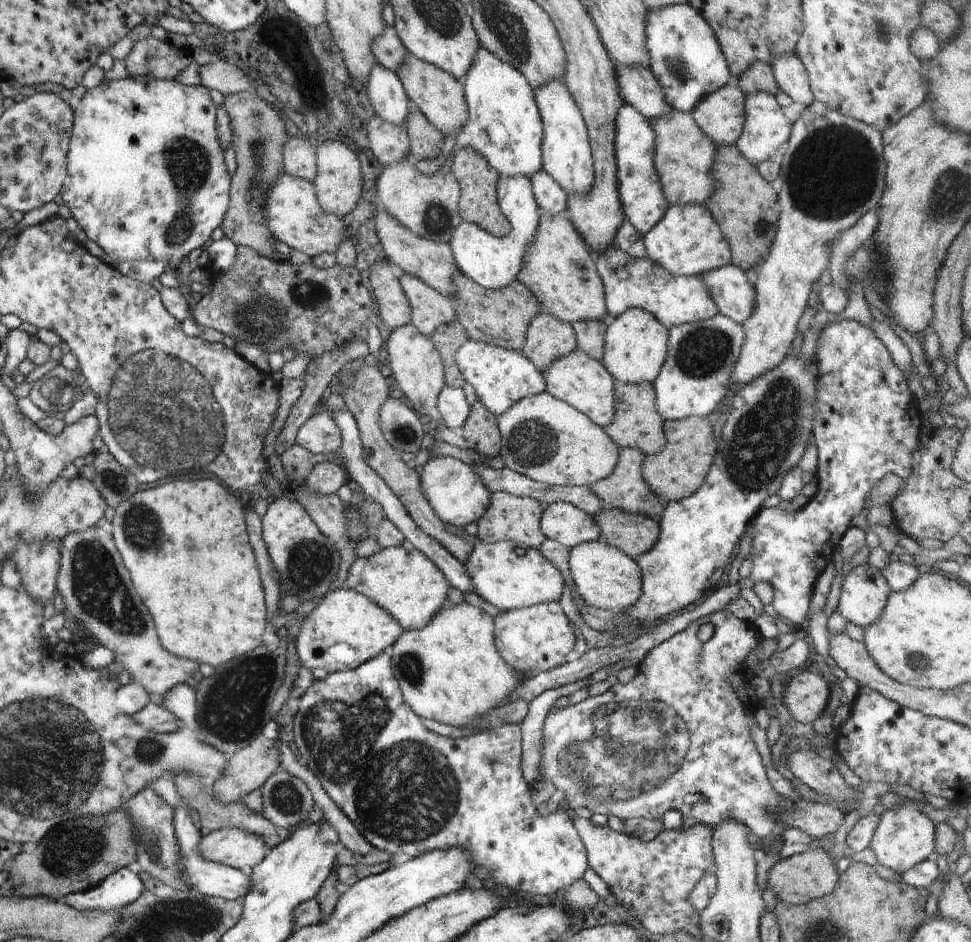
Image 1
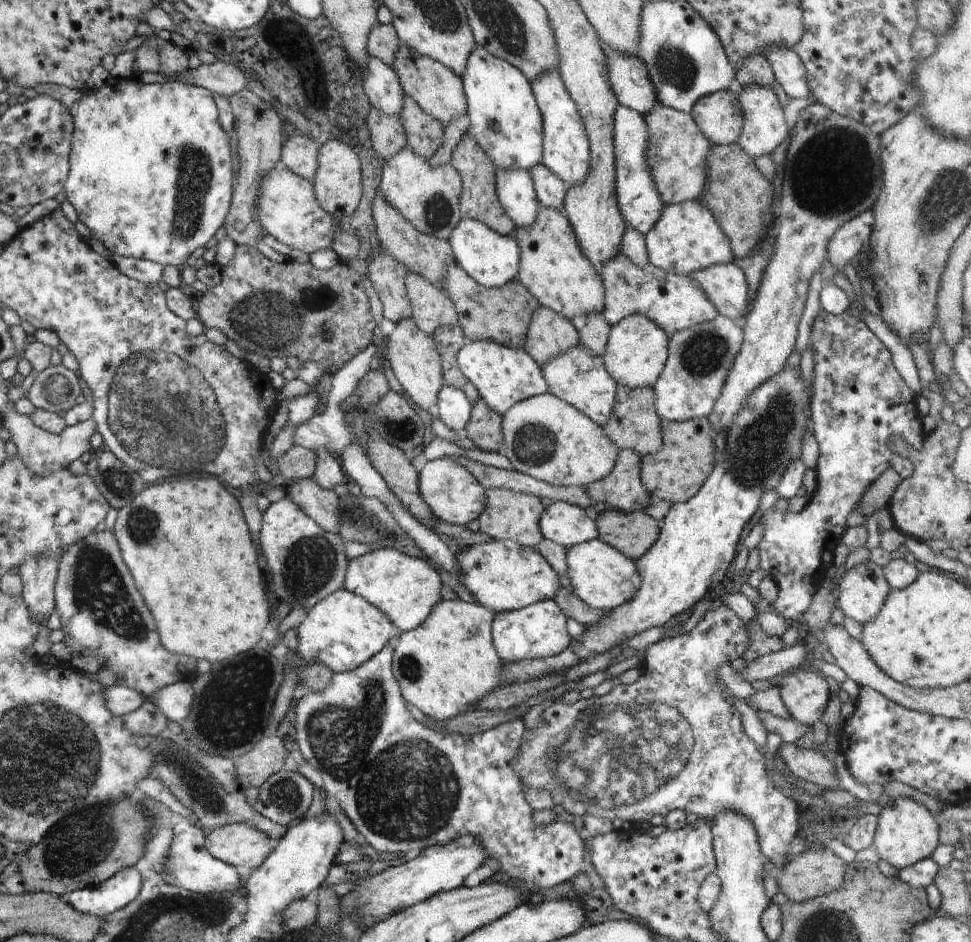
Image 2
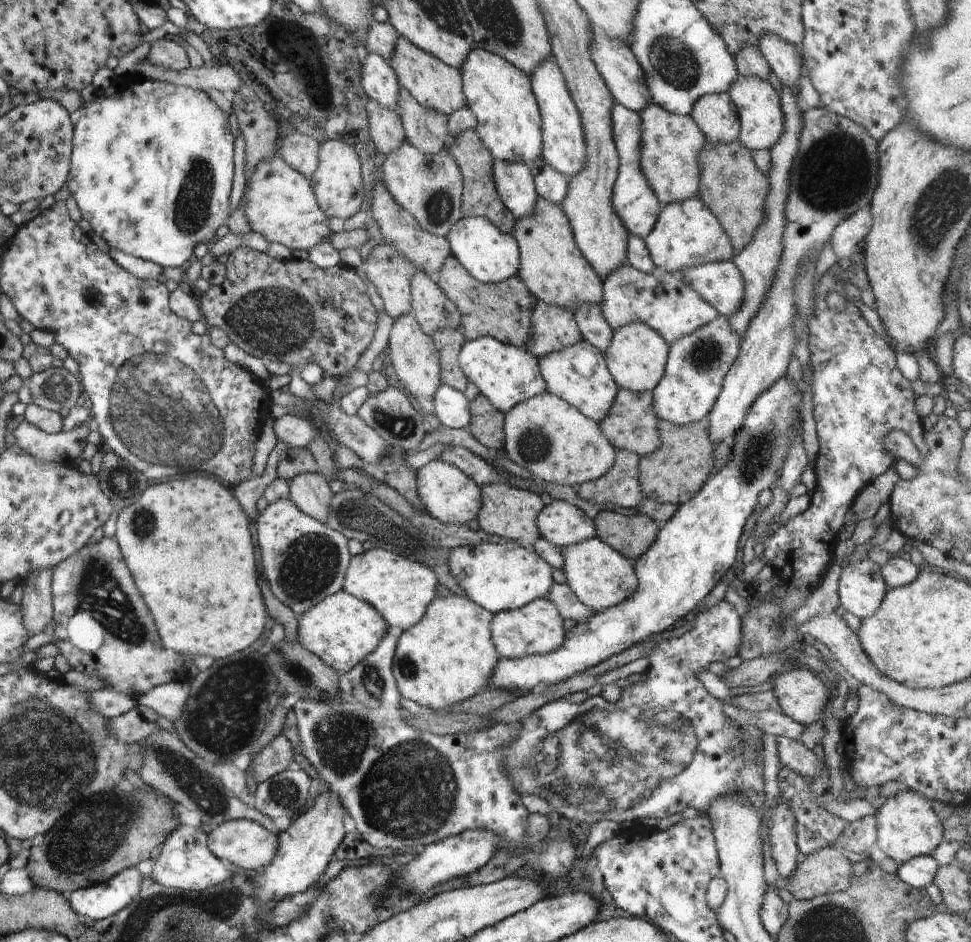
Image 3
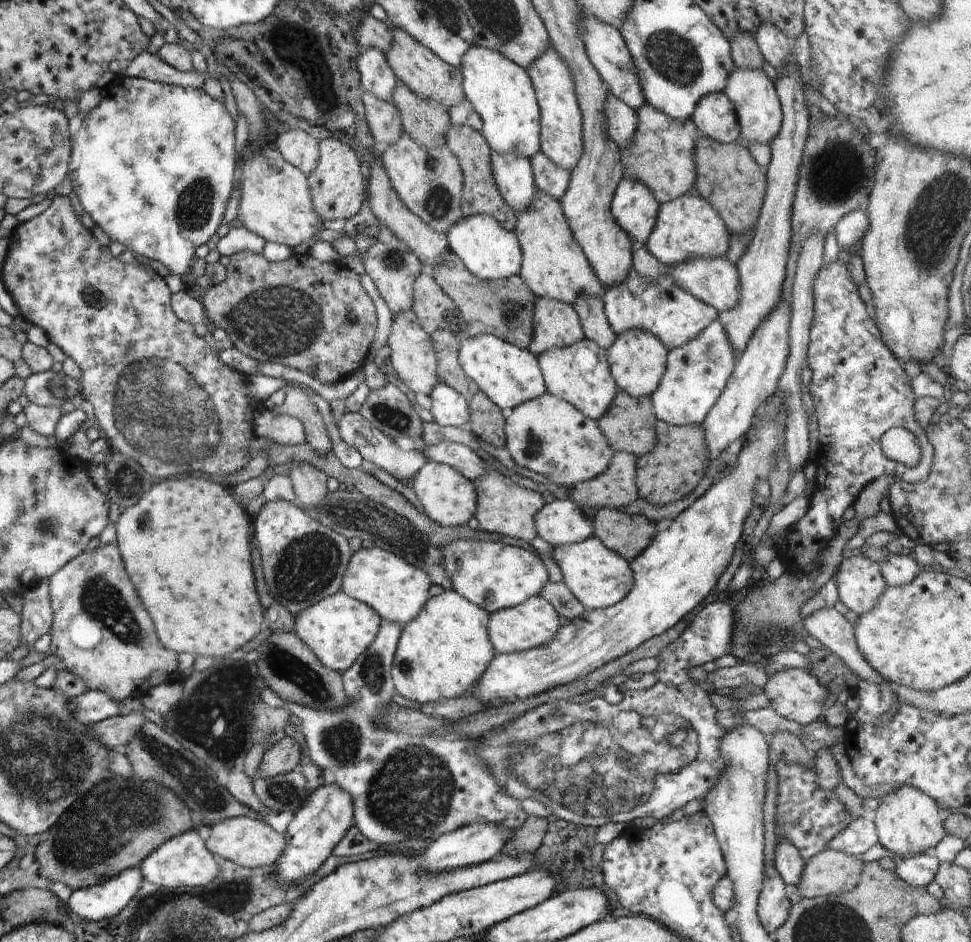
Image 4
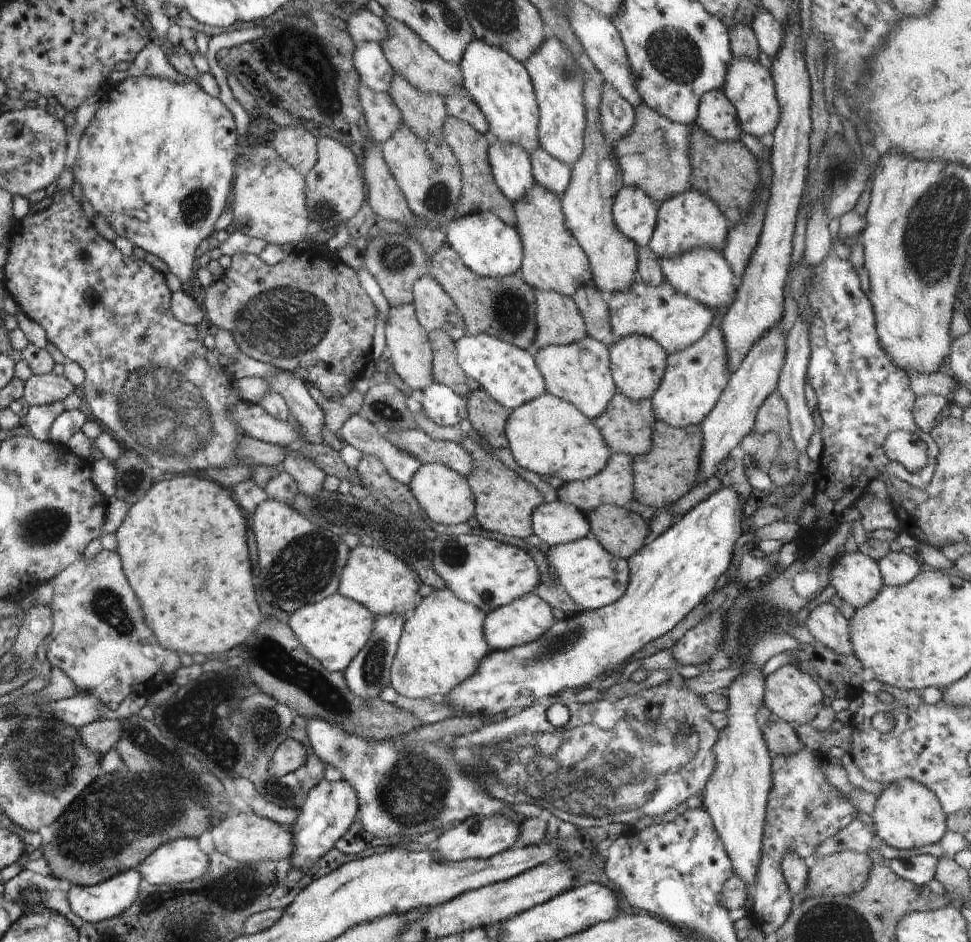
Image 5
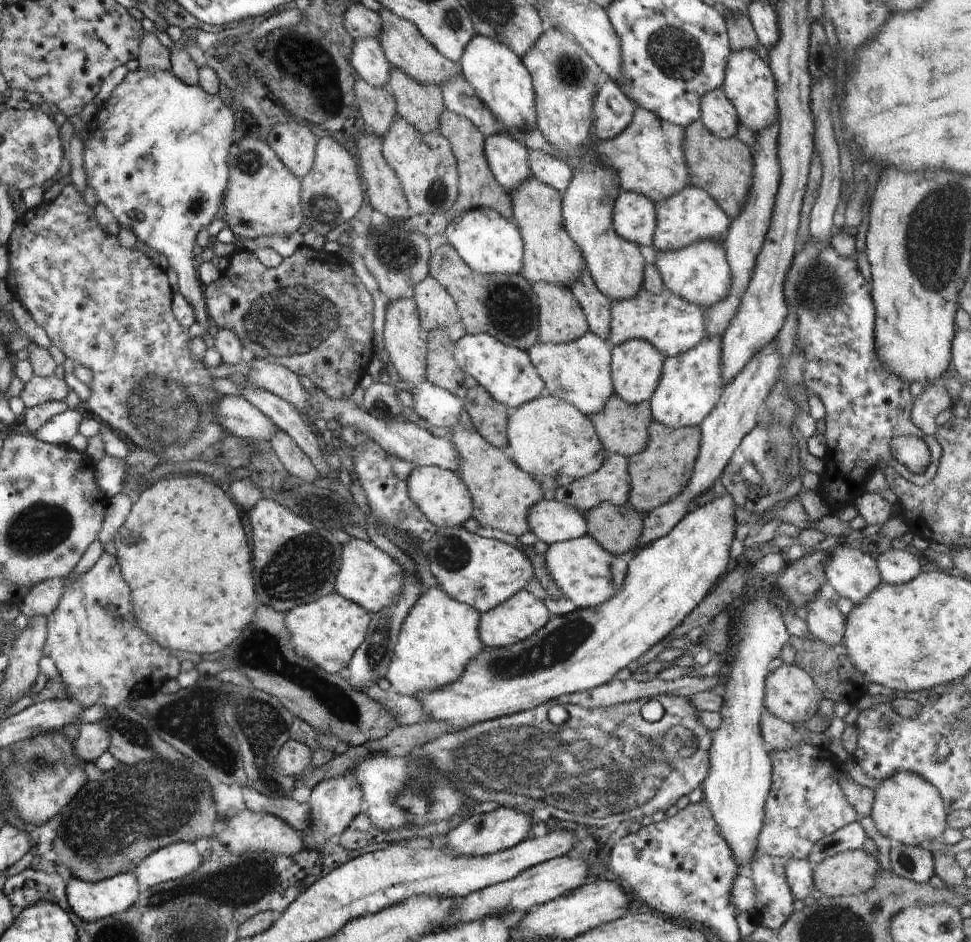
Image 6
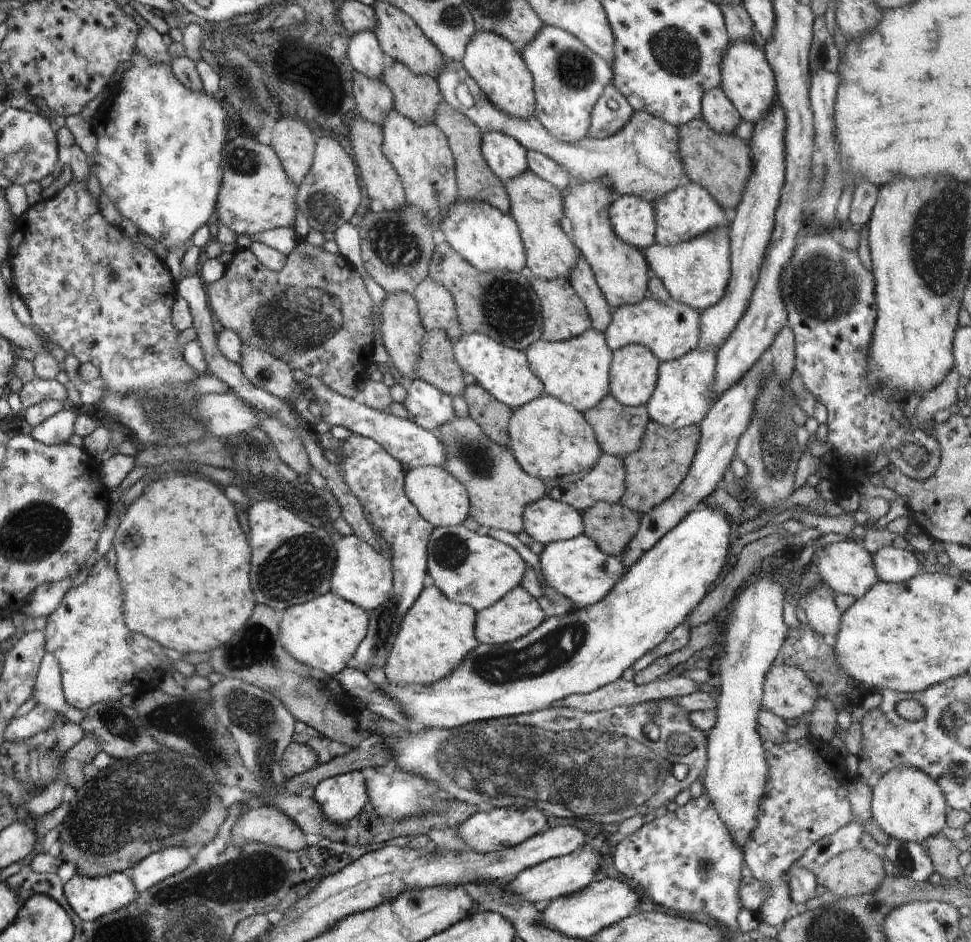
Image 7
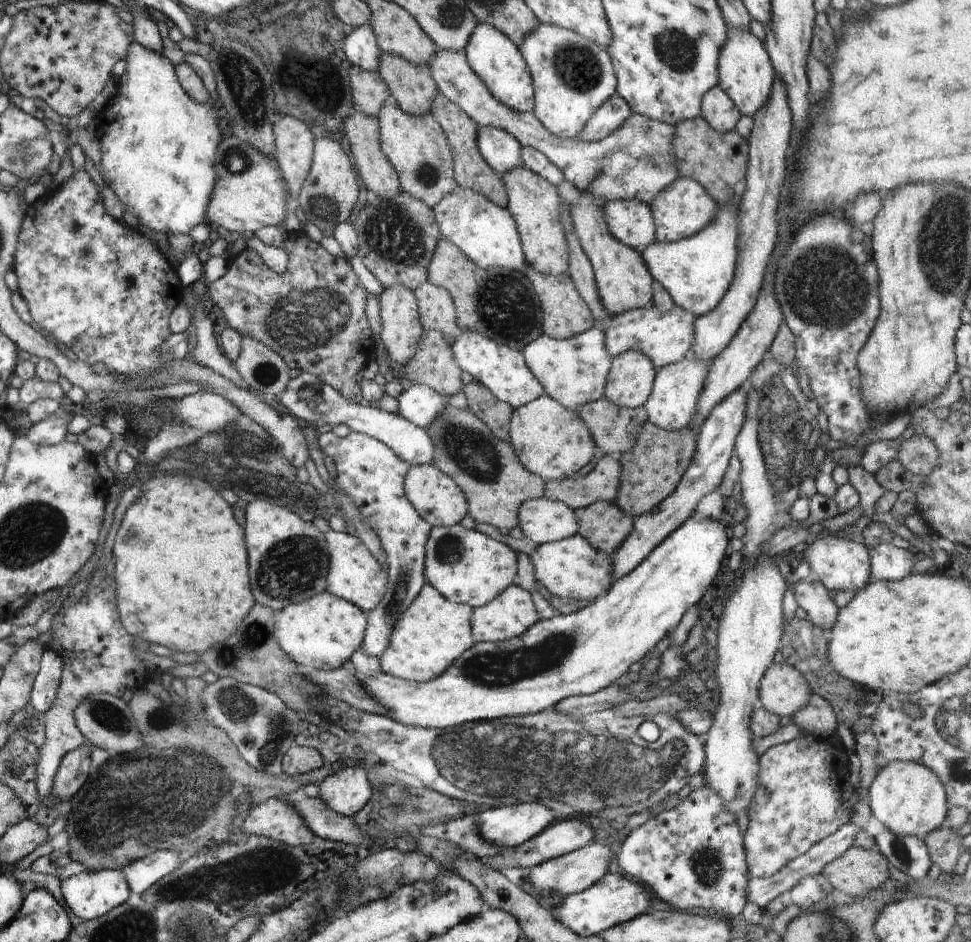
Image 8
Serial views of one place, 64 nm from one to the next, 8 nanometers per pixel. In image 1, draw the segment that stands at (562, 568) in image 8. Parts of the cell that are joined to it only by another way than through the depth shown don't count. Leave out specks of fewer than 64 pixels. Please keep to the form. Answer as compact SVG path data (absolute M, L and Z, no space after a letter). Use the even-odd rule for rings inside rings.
M602 540L585 542L569 550L569 568L574 586L588 606L622 613L634 606L640 598L642 572L637 561L626 556L622 550Z

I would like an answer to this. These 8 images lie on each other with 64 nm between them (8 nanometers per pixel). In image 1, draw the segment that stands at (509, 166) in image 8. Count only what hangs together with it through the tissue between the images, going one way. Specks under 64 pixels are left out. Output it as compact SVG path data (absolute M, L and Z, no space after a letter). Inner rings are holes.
M499 176L497 200L502 214L510 224L508 236L496 237L474 222L461 221L452 232L449 244L459 270L486 289L496 290L517 280L522 270L526 248L536 236L542 211L536 202L530 178L526 176Z

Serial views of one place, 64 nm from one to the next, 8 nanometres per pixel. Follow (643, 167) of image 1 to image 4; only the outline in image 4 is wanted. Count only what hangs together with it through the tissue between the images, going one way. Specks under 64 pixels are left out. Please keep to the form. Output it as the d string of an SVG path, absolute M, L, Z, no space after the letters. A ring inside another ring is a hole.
M609 93L607 103L604 104L604 116L606 116L606 132L619 146L619 150L624 152L626 148L630 148L638 128L636 111ZM622 177L611 202L612 216L634 245L645 246L654 230L659 202L642 182Z

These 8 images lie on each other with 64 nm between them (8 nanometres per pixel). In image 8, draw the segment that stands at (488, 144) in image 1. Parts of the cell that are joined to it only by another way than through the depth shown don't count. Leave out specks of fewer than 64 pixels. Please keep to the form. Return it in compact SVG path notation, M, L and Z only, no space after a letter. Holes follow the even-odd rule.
M477 24L465 48L466 60L474 74L486 84L490 94L516 112L533 112L535 106L533 80L524 57L506 35L488 24Z

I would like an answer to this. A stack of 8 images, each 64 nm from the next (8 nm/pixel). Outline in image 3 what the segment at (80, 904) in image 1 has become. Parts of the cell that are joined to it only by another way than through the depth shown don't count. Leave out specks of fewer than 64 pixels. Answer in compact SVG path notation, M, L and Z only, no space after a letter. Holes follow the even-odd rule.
M127 868L106 883L72 891L68 900L73 911L82 918L104 920L134 900L140 890L140 882L140 872L136 868Z

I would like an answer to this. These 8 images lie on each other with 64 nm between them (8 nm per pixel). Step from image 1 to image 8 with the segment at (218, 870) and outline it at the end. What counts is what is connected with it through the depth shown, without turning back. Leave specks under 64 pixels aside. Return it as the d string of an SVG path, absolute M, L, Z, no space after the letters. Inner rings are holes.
M162 849L130 862L128 866L120 868L120 872L124 873L131 892L139 895L166 874L180 868L183 858L173 850Z

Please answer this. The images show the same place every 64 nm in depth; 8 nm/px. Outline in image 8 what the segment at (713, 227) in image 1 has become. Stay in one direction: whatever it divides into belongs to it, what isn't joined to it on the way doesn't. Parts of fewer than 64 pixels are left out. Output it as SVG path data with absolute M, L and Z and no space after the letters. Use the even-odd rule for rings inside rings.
M678 176L670 186L660 190L651 201L650 210L654 217L655 236L663 243L676 242L698 233L716 218L717 202L708 196L706 189L689 177Z

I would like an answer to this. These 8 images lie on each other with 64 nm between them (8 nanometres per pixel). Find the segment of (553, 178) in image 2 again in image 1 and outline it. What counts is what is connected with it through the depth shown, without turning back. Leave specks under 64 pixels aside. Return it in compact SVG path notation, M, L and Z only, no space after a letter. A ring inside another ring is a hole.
M546 170L534 172L534 176L531 176L530 180L536 202L543 213L566 214L568 195Z

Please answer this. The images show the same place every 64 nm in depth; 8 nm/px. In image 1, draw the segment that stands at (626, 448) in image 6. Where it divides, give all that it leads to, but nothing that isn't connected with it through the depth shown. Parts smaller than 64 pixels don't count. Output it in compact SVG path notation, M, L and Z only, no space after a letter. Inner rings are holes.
M615 381L615 407L612 422L604 428L606 434L619 446L641 450L646 456L662 452L666 446L664 419L656 412L655 392L653 384L624 384Z

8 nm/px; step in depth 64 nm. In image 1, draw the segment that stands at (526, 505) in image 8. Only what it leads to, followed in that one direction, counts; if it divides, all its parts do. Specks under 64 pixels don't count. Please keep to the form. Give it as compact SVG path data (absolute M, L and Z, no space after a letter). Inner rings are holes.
M568 503L549 504L541 516L541 529L545 538L556 540L569 549L585 542L601 540L595 519Z

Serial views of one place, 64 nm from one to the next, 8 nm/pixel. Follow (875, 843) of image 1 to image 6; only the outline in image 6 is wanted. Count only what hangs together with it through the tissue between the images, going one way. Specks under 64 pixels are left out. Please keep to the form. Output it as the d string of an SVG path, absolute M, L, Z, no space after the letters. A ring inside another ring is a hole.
M912 772L896 773L892 778L882 780L875 792L872 804L871 818L878 832L889 838L892 843L898 842L904 846L926 846L935 841L947 828L944 800L940 792L922 776Z

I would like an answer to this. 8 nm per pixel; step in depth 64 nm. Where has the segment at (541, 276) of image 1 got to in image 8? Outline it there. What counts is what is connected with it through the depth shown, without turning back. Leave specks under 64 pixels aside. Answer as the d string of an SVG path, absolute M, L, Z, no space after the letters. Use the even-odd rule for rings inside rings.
M523 164L502 174L501 177L508 197L507 209L516 221L527 264L536 268L540 274L550 274L550 276L564 274L566 270L569 270L570 254L568 254L568 244L564 238L565 229L560 222L564 204L557 187L534 174Z

